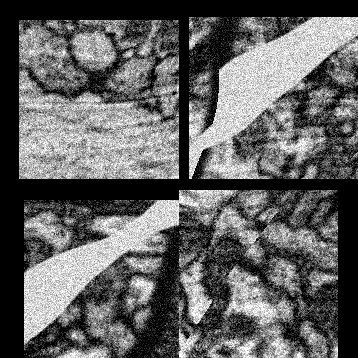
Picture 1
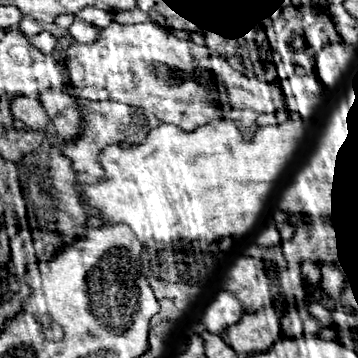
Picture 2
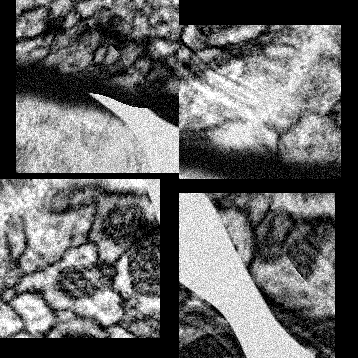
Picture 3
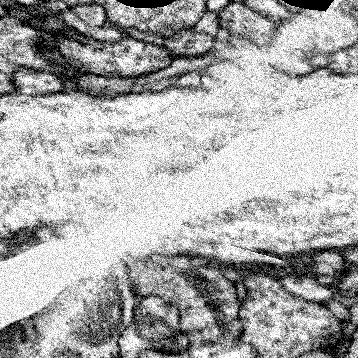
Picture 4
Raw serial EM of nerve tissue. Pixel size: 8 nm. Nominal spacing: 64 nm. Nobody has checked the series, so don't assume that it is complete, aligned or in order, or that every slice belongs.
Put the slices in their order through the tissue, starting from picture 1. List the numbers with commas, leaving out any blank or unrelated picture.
1, 2, 4, 3

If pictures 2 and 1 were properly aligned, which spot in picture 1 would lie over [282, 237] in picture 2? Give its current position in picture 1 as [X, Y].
[76, 228]

